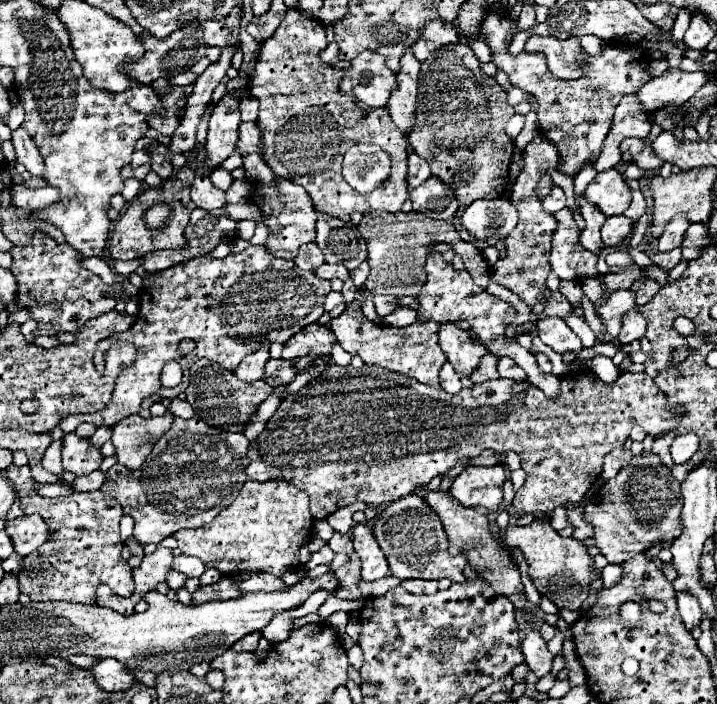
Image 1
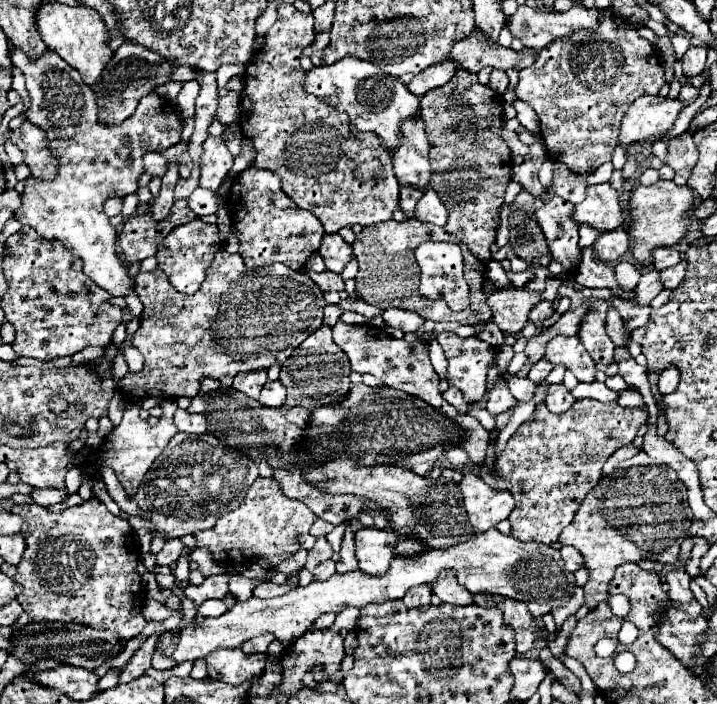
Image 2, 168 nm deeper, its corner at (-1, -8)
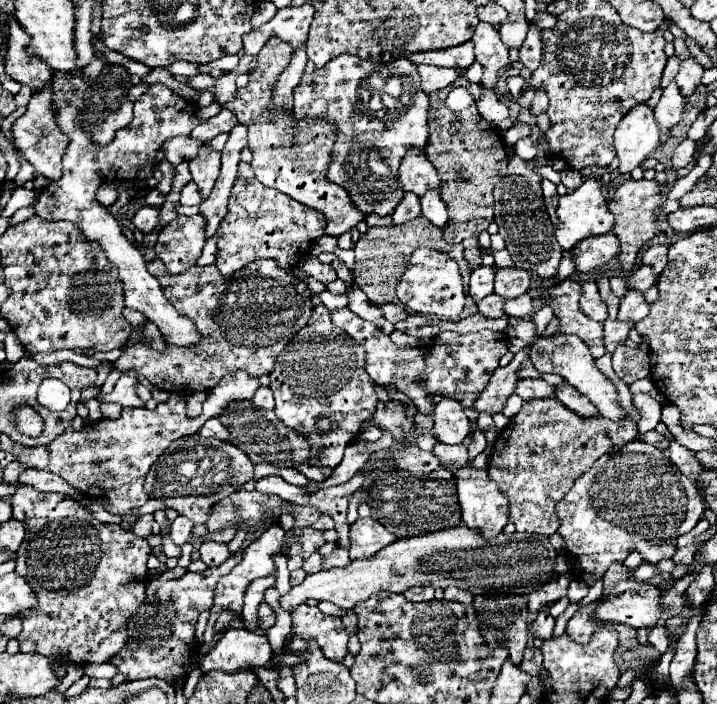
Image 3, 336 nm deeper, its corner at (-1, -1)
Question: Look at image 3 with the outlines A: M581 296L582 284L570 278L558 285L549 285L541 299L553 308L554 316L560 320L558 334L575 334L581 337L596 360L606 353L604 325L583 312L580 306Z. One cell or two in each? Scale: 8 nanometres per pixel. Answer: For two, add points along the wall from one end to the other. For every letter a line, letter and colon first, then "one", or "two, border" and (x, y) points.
A: one

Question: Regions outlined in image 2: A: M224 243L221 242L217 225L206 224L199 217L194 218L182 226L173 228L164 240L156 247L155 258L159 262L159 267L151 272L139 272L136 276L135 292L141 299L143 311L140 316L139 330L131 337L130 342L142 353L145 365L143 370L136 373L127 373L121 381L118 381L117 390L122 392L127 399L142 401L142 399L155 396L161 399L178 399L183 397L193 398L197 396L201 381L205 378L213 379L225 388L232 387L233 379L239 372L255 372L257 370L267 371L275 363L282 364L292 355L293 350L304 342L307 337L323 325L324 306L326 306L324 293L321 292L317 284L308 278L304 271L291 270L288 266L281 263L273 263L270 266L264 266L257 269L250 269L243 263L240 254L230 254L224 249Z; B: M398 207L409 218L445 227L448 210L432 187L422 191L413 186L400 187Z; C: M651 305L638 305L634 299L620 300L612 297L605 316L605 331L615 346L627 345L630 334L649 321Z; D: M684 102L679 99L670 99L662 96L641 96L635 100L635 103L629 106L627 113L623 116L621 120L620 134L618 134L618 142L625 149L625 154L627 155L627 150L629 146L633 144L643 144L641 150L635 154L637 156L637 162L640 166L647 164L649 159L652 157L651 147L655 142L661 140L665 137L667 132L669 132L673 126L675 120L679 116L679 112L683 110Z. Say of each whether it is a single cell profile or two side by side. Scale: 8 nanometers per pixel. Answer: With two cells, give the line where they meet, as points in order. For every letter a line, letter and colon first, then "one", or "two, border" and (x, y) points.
A: two, border (223, 249), (212, 258), (200, 286), (192, 293), (177, 290), (158, 268)
B: two, border (424, 191), (415, 204), (414, 216)
C: two, border (612, 304), (624, 321), (623, 329), (629, 335)
D: one

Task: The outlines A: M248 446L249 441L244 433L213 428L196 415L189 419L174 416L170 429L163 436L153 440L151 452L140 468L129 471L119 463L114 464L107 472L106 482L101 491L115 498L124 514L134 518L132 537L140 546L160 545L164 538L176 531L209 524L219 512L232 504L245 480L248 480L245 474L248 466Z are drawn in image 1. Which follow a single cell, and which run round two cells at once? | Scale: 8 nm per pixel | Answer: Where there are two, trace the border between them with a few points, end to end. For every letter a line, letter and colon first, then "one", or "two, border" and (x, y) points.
A: one

